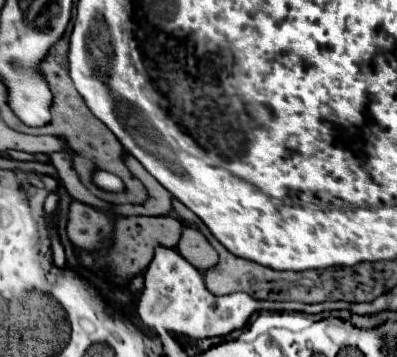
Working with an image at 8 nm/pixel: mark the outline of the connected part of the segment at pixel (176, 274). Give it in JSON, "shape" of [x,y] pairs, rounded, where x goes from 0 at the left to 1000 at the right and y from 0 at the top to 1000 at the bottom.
{"shape":[[[416,692],[390,703],[390,720],[370,748],[365,810],[345,854],[345,877],[365,910],[401,910],[426,933],[466,938],[476,950],[577,938],[582,927],[607,922],[642,871],[657,871],[657,843],[617,821],[582,821],[562,832],[531,826],[521,804],[511,804],[511,765],[471,737],[441,697]]]}

